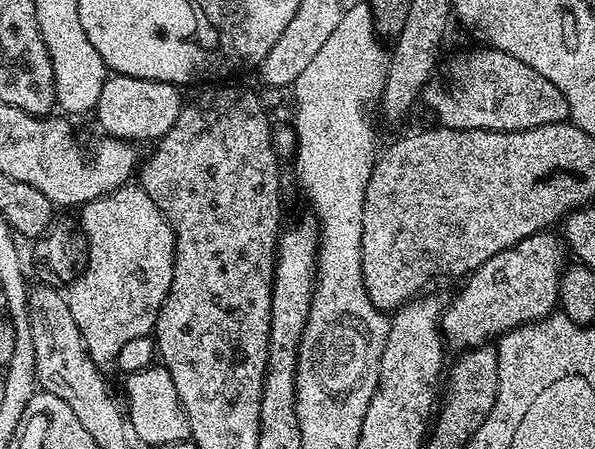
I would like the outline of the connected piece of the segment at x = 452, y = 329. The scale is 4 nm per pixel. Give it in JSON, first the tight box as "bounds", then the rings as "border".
{"bounds":[440,230,564,348],"border":[[[543,230],[516,242],[516,246],[508,250],[500,250],[500,254],[488,258],[488,262],[469,273],[458,297],[442,310],[440,327],[445,347],[480,348],[514,328],[549,316],[560,304],[558,283],[564,267],[562,252],[563,241],[553,231]]]}

